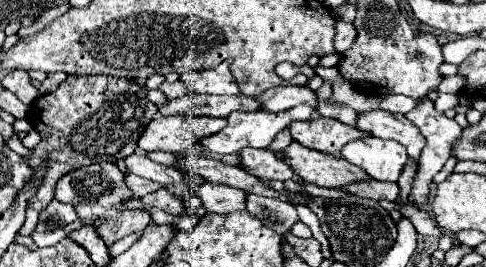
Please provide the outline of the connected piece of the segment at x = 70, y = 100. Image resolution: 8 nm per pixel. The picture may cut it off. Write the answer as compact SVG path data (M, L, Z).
M69 76L65 82L59 84L59 88L55 92L39 96L31 104L27 118L37 128L37 132L41 134L41 144L37 146L37 150L33 150L27 164L31 168L35 168L41 160L47 160L47 174L43 178L43 184L41 184L39 192L27 204L27 218L25 218L25 224L19 230L21 236L31 236L35 232L37 222L39 222L39 214L53 200L55 184L63 174L67 174L75 168L81 168L81 166L95 164L95 162L119 162L119 160L125 160L125 156L131 156L131 152L135 152L139 136L145 132L149 120L159 112L157 104L149 102L147 92L149 92L149 88L145 84L137 84L135 80L129 80L129 78Z

